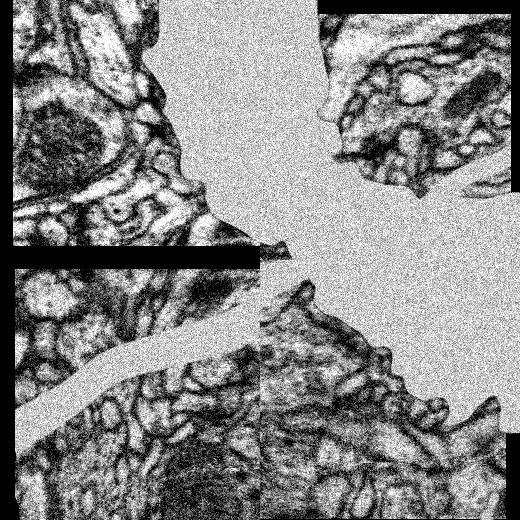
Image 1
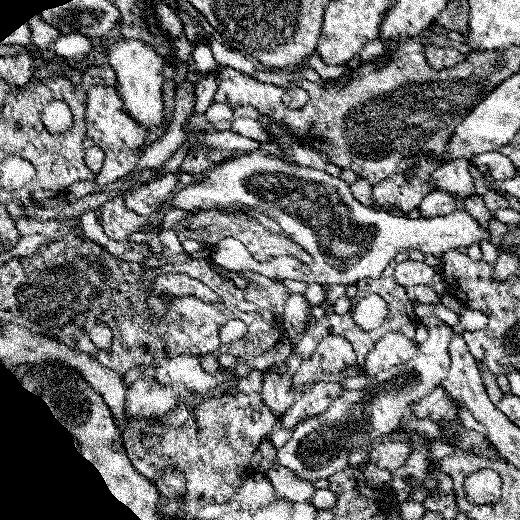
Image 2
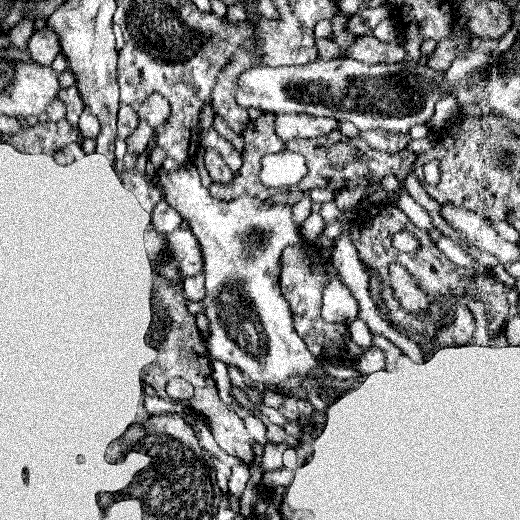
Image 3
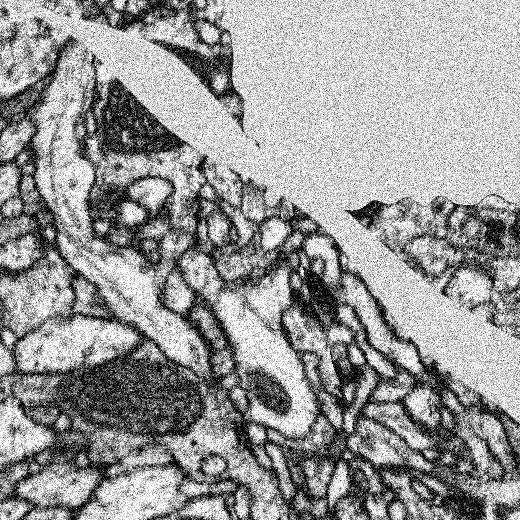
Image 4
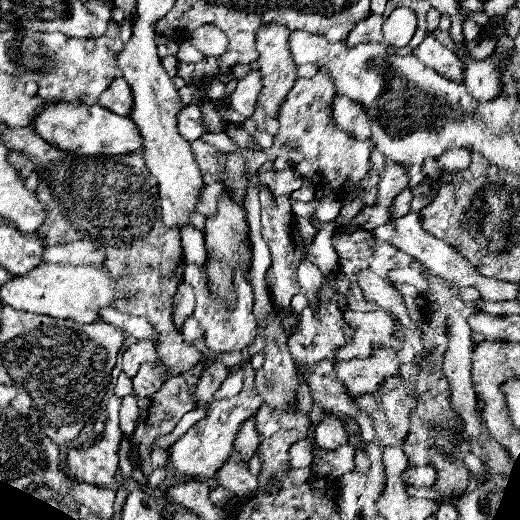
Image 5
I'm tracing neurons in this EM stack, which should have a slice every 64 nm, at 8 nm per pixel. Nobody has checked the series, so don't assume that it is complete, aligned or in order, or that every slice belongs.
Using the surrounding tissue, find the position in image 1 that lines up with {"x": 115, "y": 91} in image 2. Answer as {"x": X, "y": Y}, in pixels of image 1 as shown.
{"x": 60, "y": 332}

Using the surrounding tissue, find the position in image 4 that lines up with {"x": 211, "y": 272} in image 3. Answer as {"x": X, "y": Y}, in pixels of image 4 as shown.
{"x": 230, "y": 348}

